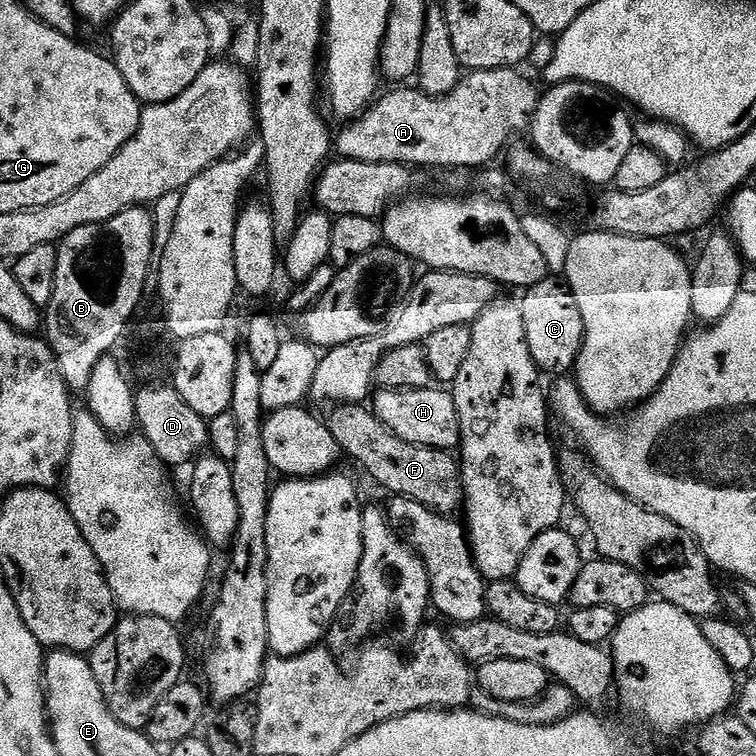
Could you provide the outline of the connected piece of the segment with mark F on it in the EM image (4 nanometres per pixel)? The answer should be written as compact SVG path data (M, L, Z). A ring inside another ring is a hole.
M338 404L326 416L330 434L338 442L341 453L368 471L368 476L392 496L405 496L422 502L443 516L455 517L464 507L464 480L460 476L460 461L451 451L430 446L418 446L398 438L376 416L371 407L359 404Z

